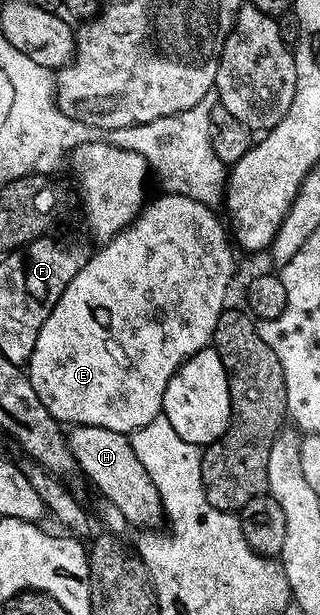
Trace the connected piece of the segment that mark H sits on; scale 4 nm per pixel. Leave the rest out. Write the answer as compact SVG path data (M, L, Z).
M74 425L69 428L68 438L72 457L78 462L78 471L90 478L91 485L102 494L105 502L116 505L116 509L124 513L131 528L158 529L163 526L162 498L160 493L156 493L156 485L152 485L152 477L148 477L148 469L140 465L127 432L96 425Z

